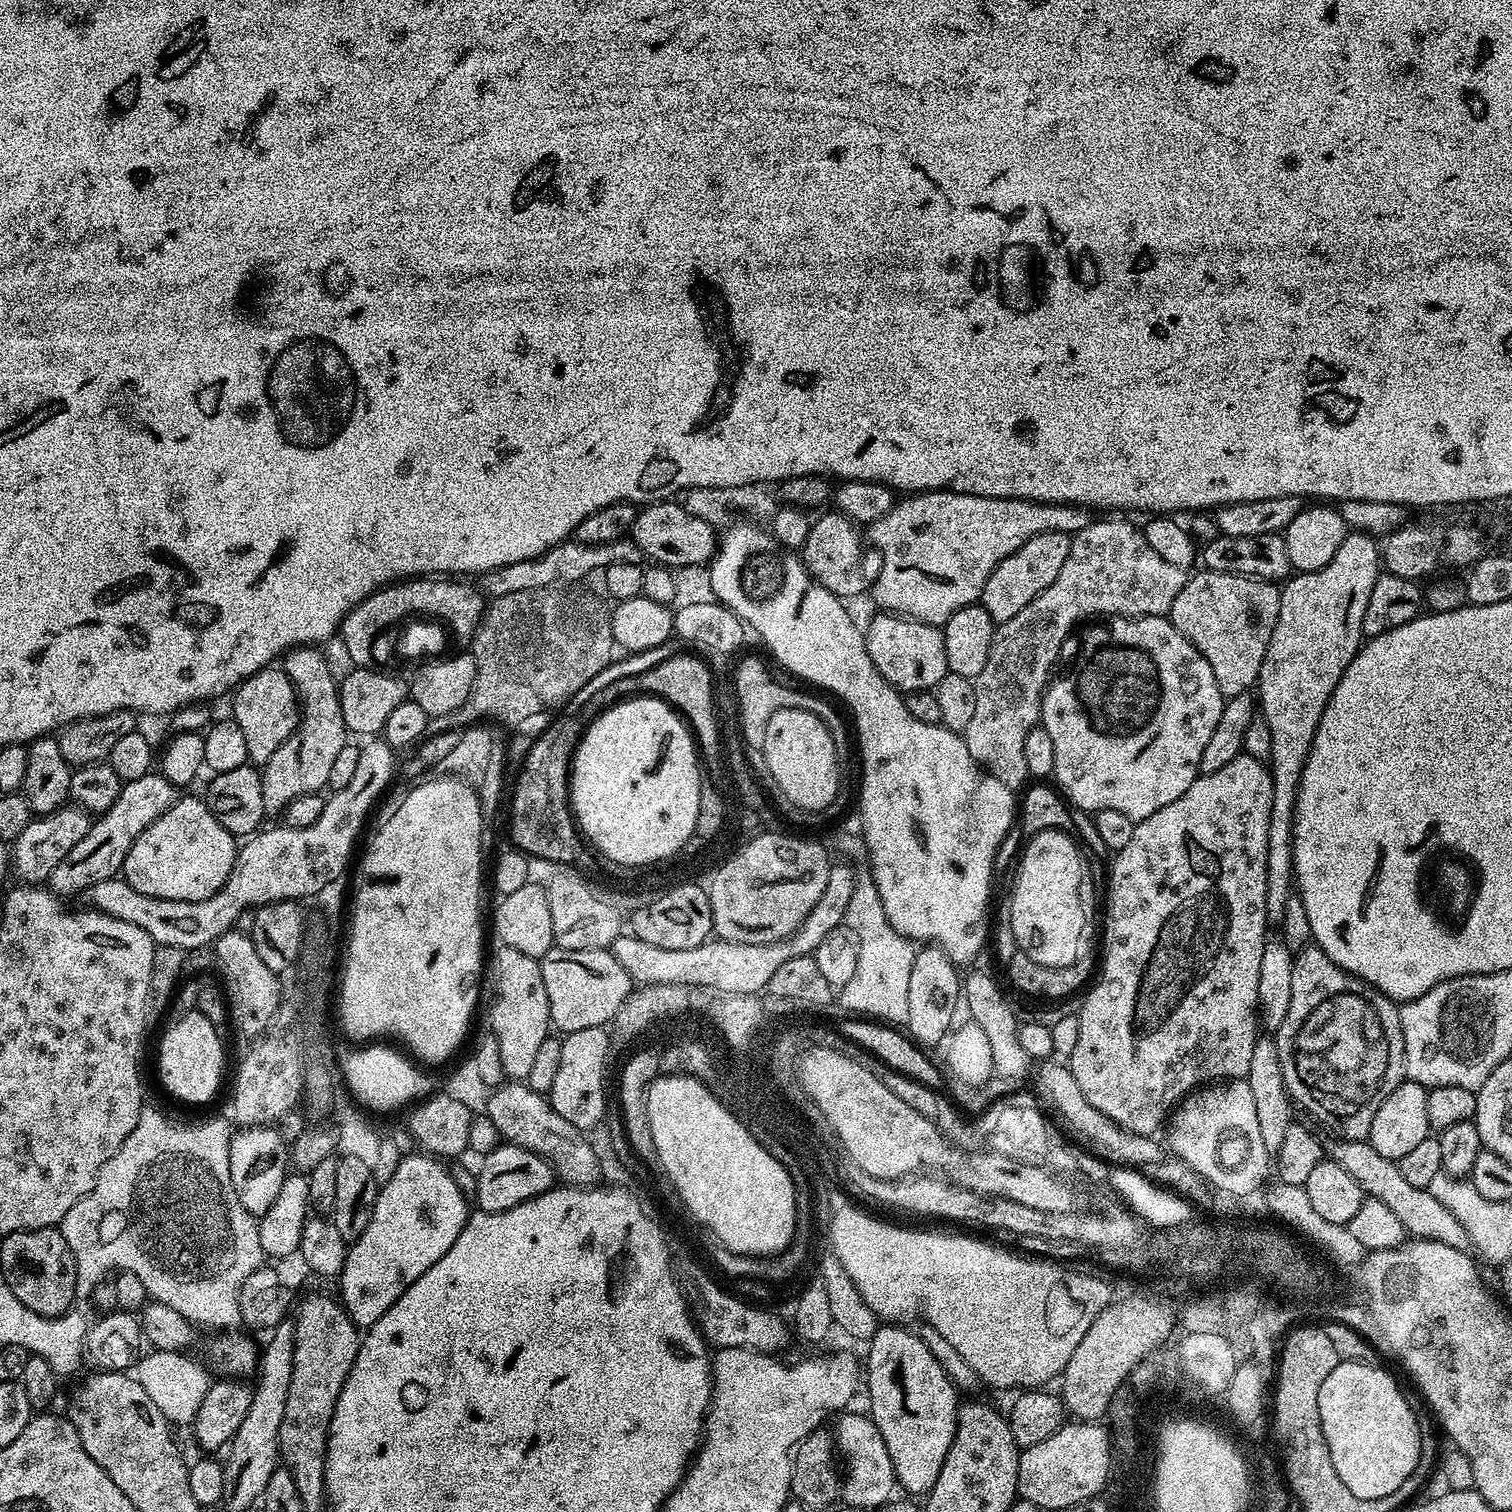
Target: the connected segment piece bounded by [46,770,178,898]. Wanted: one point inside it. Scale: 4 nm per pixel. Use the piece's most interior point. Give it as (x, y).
(101, 855)

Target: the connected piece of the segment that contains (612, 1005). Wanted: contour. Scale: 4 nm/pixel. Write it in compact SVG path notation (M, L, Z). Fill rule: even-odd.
M552 947L545 956L539 957L542 970L542 983L546 985L546 998L550 998L550 1018L555 1027L561 1028L561 1033L567 1034L574 1030L587 1028L604 1028L608 1023L615 1021L618 1006L630 995L634 982L630 974L626 974L614 958L614 954L607 948L598 950L566 950L565 948Z

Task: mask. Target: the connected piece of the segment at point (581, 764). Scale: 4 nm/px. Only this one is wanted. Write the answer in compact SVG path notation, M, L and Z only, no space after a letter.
M651 696L639 698L629 698L621 700L618 704L613 704L593 720L588 727L580 745L576 747L576 755L572 762L570 773L570 804L574 809L574 820L578 828L588 835L591 847L596 852L606 851L611 853L616 860L642 861L652 860L664 853L670 852L688 835L692 828L693 816L696 815L696 789L700 776L702 775L702 764L698 759L698 745L690 731L687 723L682 719L679 712L671 704L655 699Z

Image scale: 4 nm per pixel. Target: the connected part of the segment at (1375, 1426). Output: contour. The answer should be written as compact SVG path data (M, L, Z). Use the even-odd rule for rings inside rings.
M1340 1360L1326 1374L1322 1390L1318 1390L1318 1414L1322 1434L1326 1434L1326 1446L1330 1450L1330 1462L1338 1470L1338 1478L1350 1489L1350 1494L1367 1500L1386 1498L1414 1474L1420 1461L1420 1431L1417 1413L1412 1413L1408 1400L1396 1380L1384 1366L1361 1366L1359 1362Z

